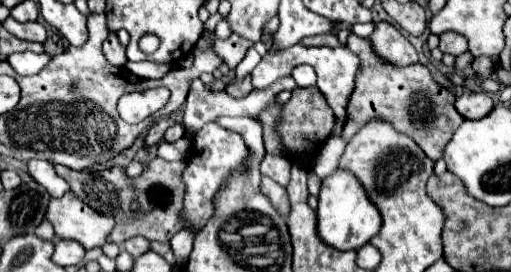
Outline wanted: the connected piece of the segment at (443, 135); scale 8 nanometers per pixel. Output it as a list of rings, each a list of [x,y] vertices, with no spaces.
[[[350,33],[346,45],[360,57],[360,71],[356,75],[356,89],[348,105],[348,123],[342,131],[344,139],[350,141],[368,121],[378,117],[388,121],[398,133],[414,139],[432,161],[438,161],[454,131],[464,123],[464,117],[454,107],[454,93],[438,85],[432,79],[428,67],[420,63],[396,67],[380,59],[368,39]]]

